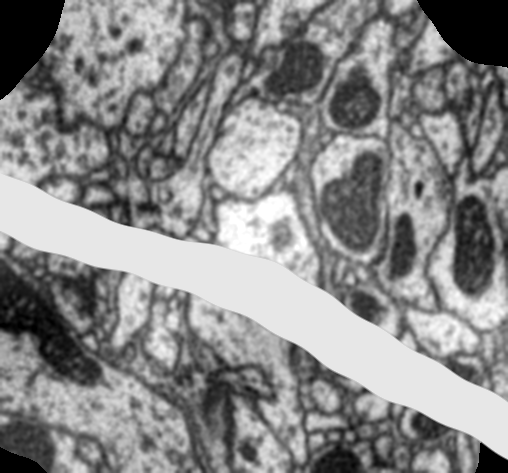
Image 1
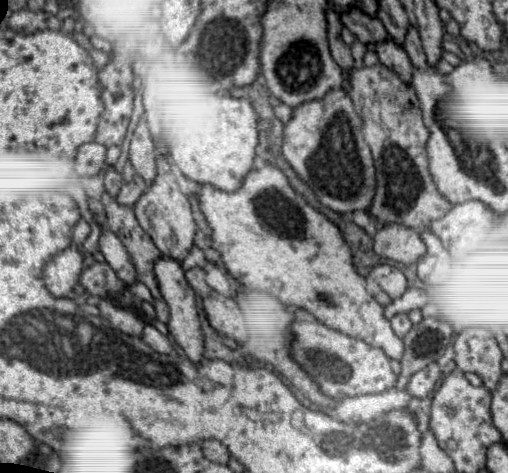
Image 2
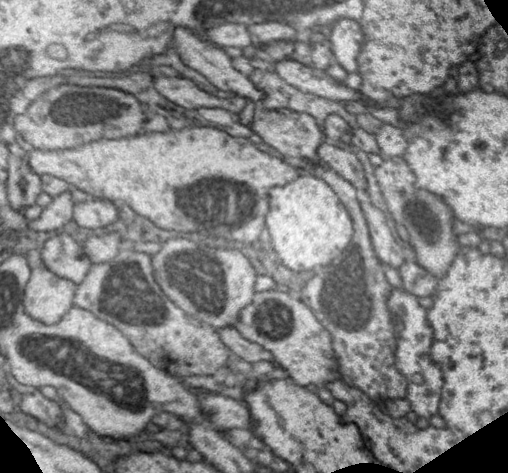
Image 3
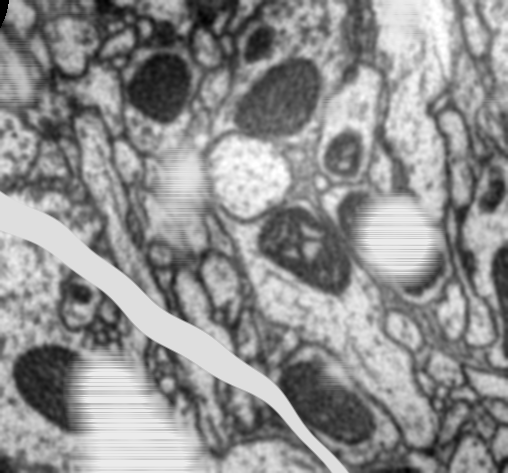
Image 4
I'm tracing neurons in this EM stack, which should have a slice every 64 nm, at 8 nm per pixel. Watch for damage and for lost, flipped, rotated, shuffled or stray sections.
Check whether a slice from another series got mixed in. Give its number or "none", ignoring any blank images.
none

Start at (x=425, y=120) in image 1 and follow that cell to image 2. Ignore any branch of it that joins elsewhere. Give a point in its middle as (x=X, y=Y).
(x=394, y=57)

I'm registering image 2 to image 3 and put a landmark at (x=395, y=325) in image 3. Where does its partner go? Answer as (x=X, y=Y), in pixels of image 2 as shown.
(x=192, y=2)

